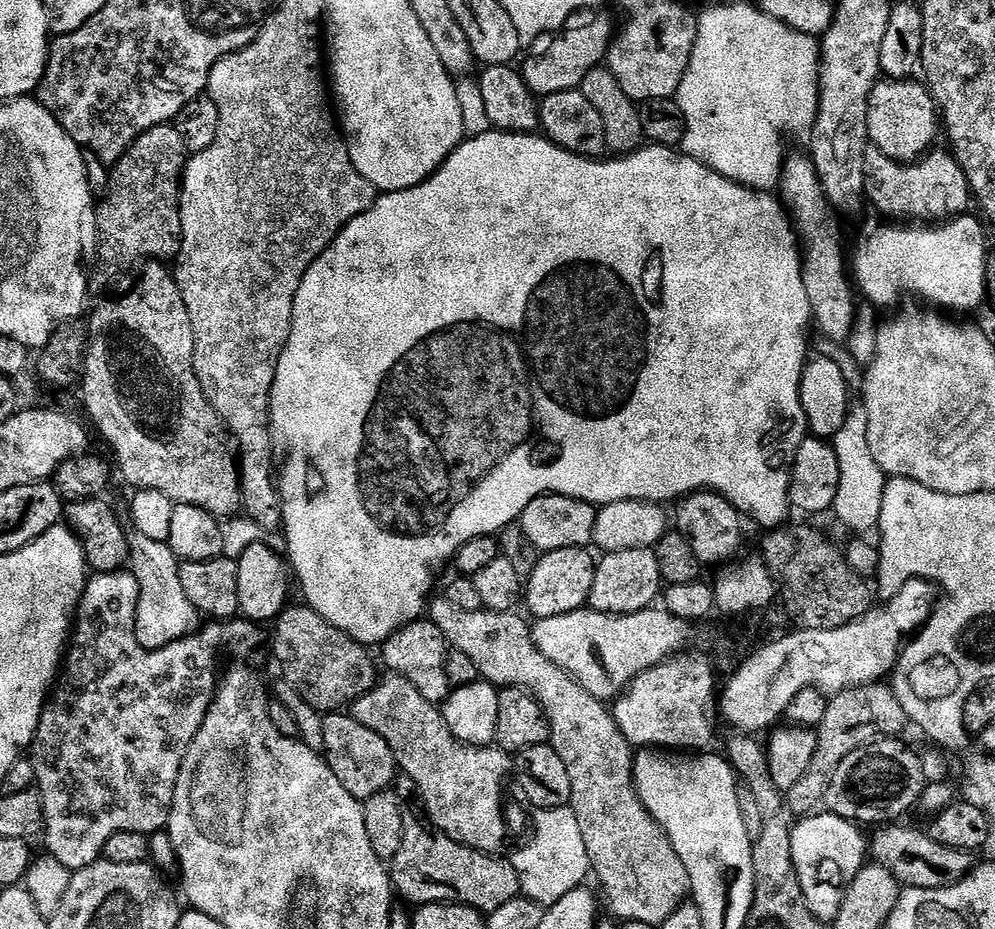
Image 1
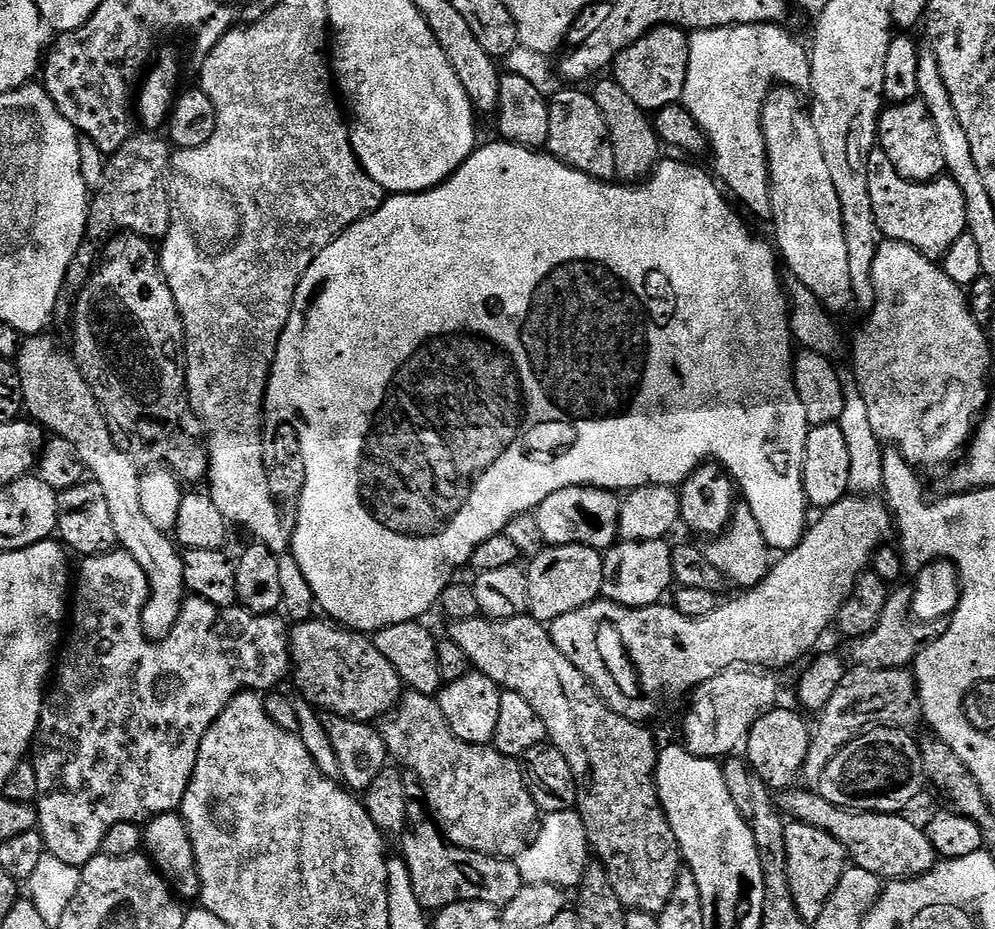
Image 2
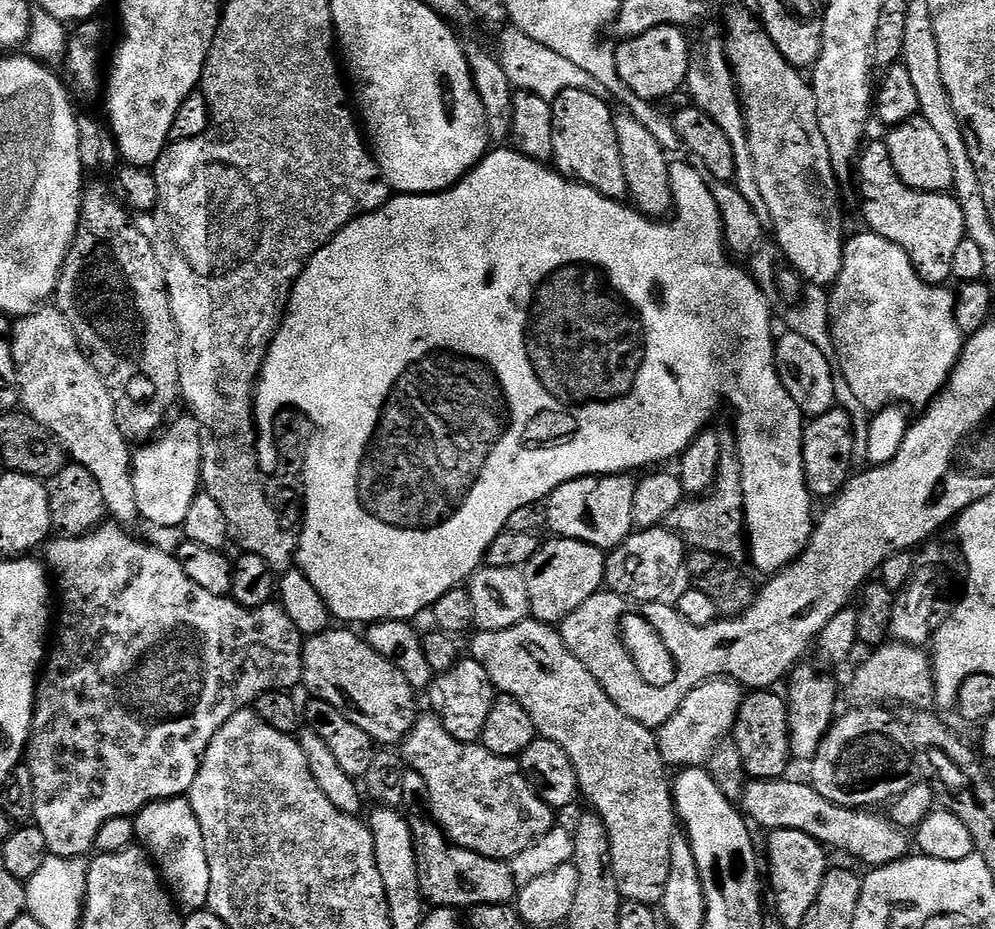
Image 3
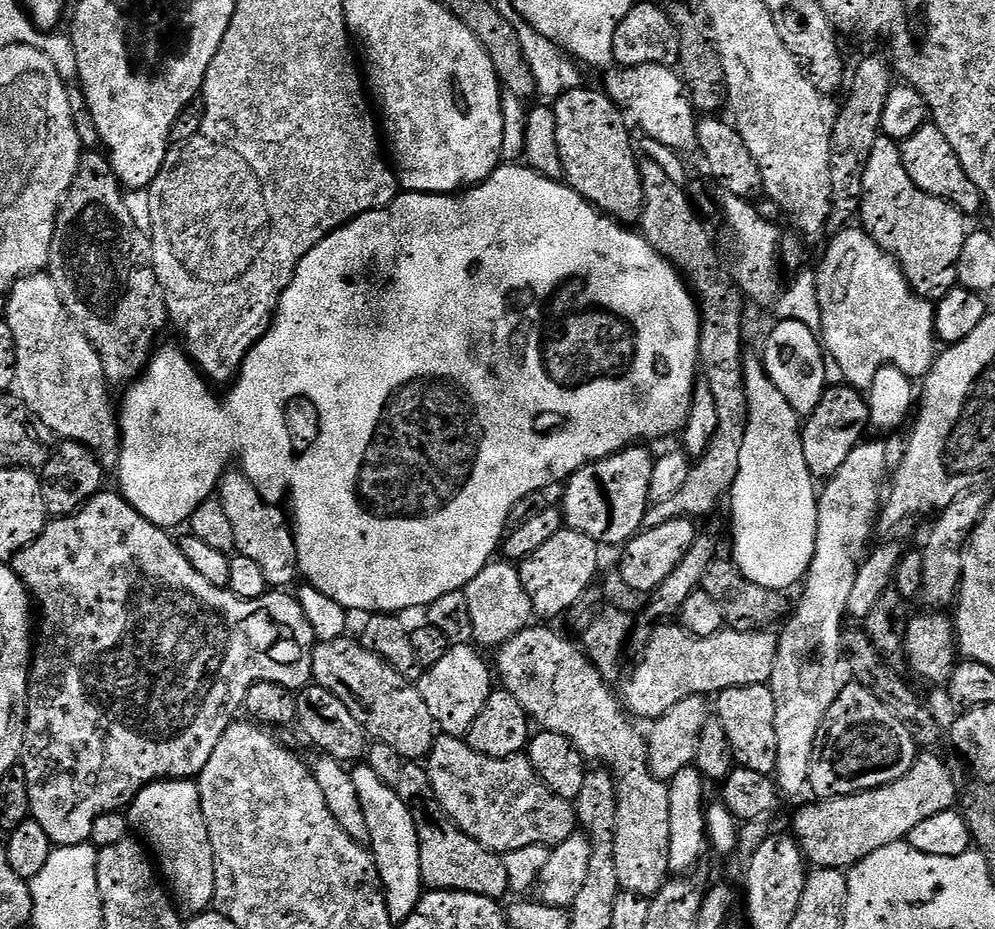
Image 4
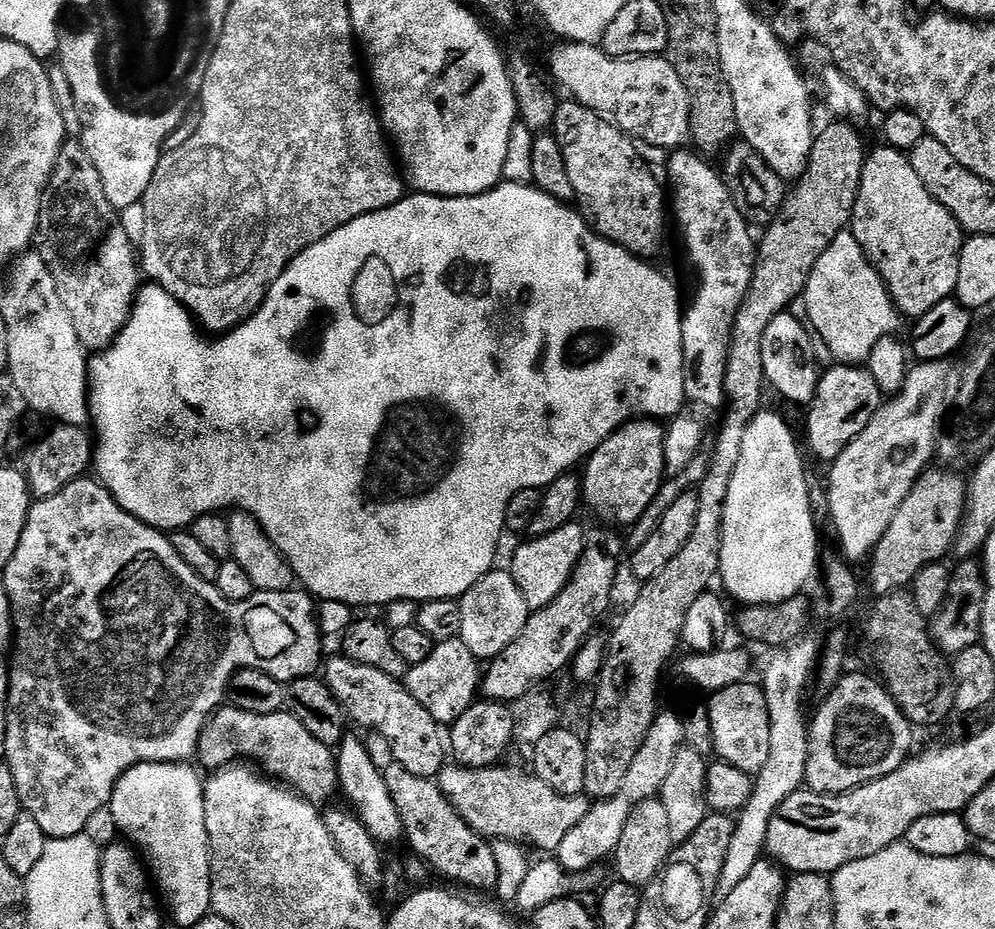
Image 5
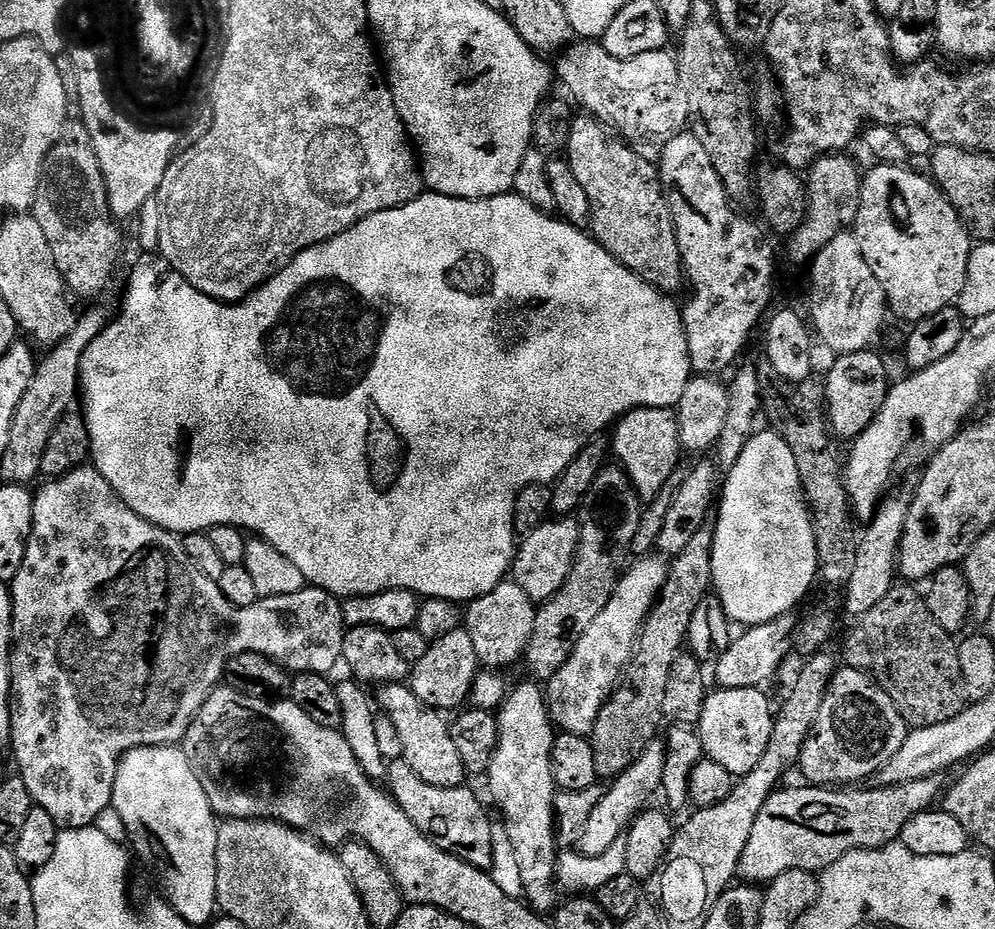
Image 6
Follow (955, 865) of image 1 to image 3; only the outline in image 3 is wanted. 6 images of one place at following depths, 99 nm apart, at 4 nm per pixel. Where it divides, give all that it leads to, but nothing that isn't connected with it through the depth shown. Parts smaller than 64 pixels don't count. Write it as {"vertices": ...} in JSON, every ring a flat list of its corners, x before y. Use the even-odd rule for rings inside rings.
{"vertices":[[749,779,748,785,744,788,744,796,738,804,743,815,757,829,768,828,769,833,778,830,802,830,810,834,810,838,824,845,825,849,837,848,838,851,868,864,869,869,893,864,909,855,909,833,893,824,887,815,875,816,877,813,872,810,843,808,822,798,822,794,818,794,818,790,812,787,811,783,799,784,796,780,788,779]]}

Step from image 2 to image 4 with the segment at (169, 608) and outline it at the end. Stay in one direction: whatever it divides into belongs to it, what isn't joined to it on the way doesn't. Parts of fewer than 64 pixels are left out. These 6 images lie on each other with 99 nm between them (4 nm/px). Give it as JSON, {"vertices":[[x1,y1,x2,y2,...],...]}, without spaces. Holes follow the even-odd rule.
{"vertices":[[47,271,36,272,33,276,23,276,7,293,7,297,6,319,10,330,14,330,16,347,15,391,61,441,73,440,86,445,100,457,100,463,105,469,115,469,120,462,120,425,114,400,112,404,111,398,108,397,110,385,102,370,102,358,78,326,76,319,66,310,58,294,58,286,54,286]]}

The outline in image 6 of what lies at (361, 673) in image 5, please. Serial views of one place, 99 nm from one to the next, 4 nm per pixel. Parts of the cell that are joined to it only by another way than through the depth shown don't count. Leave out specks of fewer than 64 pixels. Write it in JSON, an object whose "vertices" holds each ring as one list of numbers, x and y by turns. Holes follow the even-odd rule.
{"vertices":[[407,683,386,684,377,692,380,693,375,693,375,703,379,711,394,722,398,738,402,738,402,759,410,766,410,770,414,770,422,782,430,782,430,786,461,787,465,783,466,773,462,757,454,747,449,721,437,709,426,706,426,702,422,702]]}

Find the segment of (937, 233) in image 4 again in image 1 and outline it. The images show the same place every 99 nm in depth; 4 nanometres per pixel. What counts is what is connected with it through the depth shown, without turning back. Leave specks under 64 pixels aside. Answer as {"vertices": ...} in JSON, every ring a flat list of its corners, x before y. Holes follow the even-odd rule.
{"vertices":[[869,147,864,163,864,195,869,205,873,204,884,218,892,222,947,222,965,215,969,211,968,203,971,205,974,200,974,193,968,185,968,173,948,150,933,150,915,164,899,164,886,158,882,150]]}

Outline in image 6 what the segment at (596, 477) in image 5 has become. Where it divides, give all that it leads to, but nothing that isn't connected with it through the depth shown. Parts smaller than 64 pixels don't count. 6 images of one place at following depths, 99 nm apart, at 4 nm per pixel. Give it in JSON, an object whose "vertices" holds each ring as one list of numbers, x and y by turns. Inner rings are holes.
{"vertices":[[635,408,627,412,611,429,610,452,620,459,617,460,619,467,628,473,641,501,653,500,670,477,677,475,676,463,682,457,675,411,671,408]]}

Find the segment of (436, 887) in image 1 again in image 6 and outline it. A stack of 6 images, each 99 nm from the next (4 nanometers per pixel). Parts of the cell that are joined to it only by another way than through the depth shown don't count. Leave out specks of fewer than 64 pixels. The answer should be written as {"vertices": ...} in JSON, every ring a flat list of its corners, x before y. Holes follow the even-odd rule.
{"vertices":[[402,758,388,764,386,777,387,791,396,799,398,806,406,810,406,818,434,842,442,850,462,858,462,862,470,862,475,868,491,869,494,846,492,845,493,817,488,817,484,804,468,789,443,788,430,786,430,782,422,782,414,770]]}

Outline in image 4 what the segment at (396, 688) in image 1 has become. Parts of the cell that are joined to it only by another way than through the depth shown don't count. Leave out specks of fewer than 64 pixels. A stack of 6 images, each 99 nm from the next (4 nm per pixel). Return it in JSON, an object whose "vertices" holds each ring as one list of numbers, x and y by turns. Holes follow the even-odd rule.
{"vertices":[[437,735,432,753,426,757,430,786,442,810,474,842,503,854,522,846,555,846,577,835,573,801,554,794,538,778,527,755,486,758,470,750,467,739]]}

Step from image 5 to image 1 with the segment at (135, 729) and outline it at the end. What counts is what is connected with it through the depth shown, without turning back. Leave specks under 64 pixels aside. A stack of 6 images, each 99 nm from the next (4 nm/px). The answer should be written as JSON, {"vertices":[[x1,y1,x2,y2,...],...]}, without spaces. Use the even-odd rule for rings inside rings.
{"vertices":[[131,571,97,572,89,579,88,585,76,607,74,631,70,637,70,647,66,652,66,659,62,664,62,671,58,676,58,683,51,693,50,699,44,705,44,712,40,716,40,725,36,736,32,740,30,759,34,766,36,783,34,787,40,792,44,807,43,843,48,843,47,855,58,858,62,866,69,870,85,868,96,863,104,854,106,842,114,838,114,834,133,832,148,836,168,827,168,815,174,802,174,790,178,770,186,758,186,750,190,750,190,742,198,734,202,722,212,705,212,697,218,687,218,672,216,676,216,655,219,652,252,652,260,644,260,632,255,623,243,618,225,620,223,622,208,622,195,634,174,642,165,648,144,648,136,637,136,611,138,610,138,582,132,577]]}

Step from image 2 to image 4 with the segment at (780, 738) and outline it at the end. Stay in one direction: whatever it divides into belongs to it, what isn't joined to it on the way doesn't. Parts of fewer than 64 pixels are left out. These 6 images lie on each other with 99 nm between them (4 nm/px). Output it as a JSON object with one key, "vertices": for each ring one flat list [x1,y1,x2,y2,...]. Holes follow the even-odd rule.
{"vertices":[[751,684,727,688,714,700,714,714,726,730,733,761,746,770,772,776,778,762,778,737,774,735,774,694,768,684]]}

